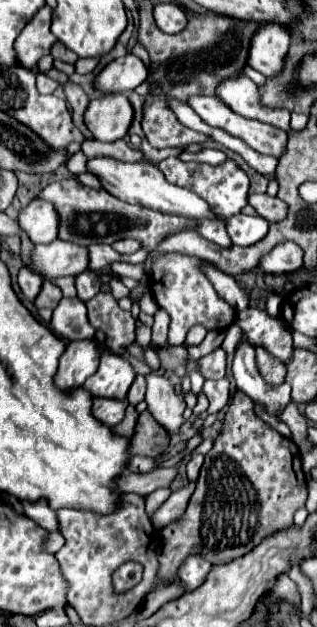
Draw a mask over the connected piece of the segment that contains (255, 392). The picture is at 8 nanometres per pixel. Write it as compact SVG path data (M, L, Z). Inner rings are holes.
M243 333L235 359L233 359L233 377L237 383L237 389L245 391L257 405L263 407L265 413L269 413L275 419L281 419L281 411L287 403L291 403L291 387L289 383L281 383L281 387L269 387L265 383L263 375L257 371L257 357L255 349L249 343L247 335Z

